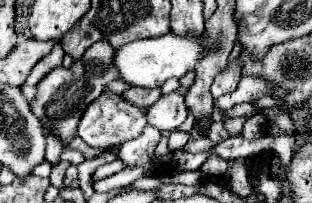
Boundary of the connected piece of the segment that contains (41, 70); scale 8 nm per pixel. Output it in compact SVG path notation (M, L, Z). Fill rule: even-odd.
M56 44L52 50L50 50L50 54L46 54L34 68L32 68L32 72L30 72L30 76L28 76L28 80L26 80L26 84L30 84L30 86L36 86L40 80L42 80L42 76L46 76L52 68L56 68L56 66L62 66L62 60L64 60L64 50L62 50L62 44Z

